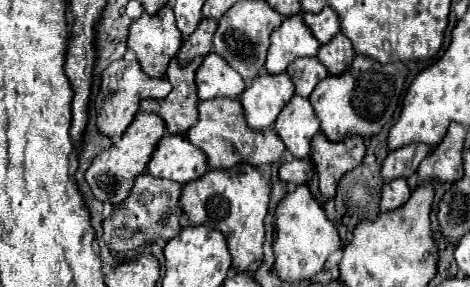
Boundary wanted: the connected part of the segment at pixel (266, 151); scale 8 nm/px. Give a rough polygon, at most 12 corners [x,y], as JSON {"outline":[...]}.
{"outline":[[238,98],[200,100],[186,138],[210,168],[278,162],[272,128],[246,124]]}

